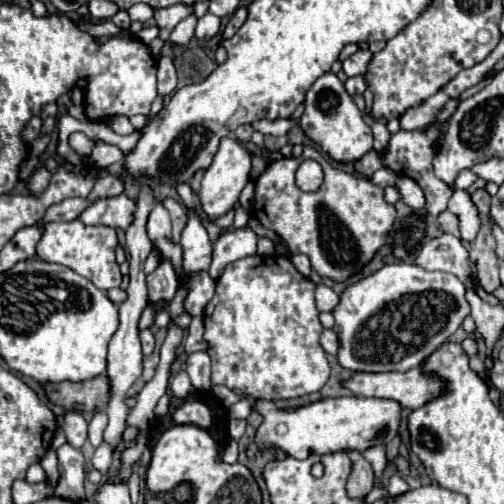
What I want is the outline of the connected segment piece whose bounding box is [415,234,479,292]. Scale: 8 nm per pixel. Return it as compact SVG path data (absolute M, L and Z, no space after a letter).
M441 234L439 238L433 238L431 242L427 242L421 248L415 262L425 270L451 272L461 282L465 282L469 288L473 288L475 292L479 288L477 282L471 282L469 254L467 254L465 246L461 244L461 240L457 236L453 236L453 234Z

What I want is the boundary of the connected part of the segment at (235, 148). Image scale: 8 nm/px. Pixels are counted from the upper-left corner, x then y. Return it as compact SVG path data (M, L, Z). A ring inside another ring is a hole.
M225 136L219 144L219 150L217 150L211 166L203 174L201 190L199 190L203 210L209 218L223 216L225 212L229 212L237 204L243 186L249 182L249 172L251 172L251 154L237 140Z

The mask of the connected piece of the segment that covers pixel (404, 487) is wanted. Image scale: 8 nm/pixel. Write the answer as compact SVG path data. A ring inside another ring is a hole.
M393 476L391 478L391 482L389 482L389 486L387 486L387 490L389 490L389 496L391 498L395 498L395 496L401 496L403 492L407 492L409 490L409 484L401 478L401 476Z

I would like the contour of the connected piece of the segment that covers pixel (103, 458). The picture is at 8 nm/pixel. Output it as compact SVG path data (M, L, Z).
M101 444L97 450L95 450L95 454L93 454L93 466L101 472L101 474L107 474L109 472L109 466L111 466L111 460L113 460L113 450L111 450L111 446L109 444Z

